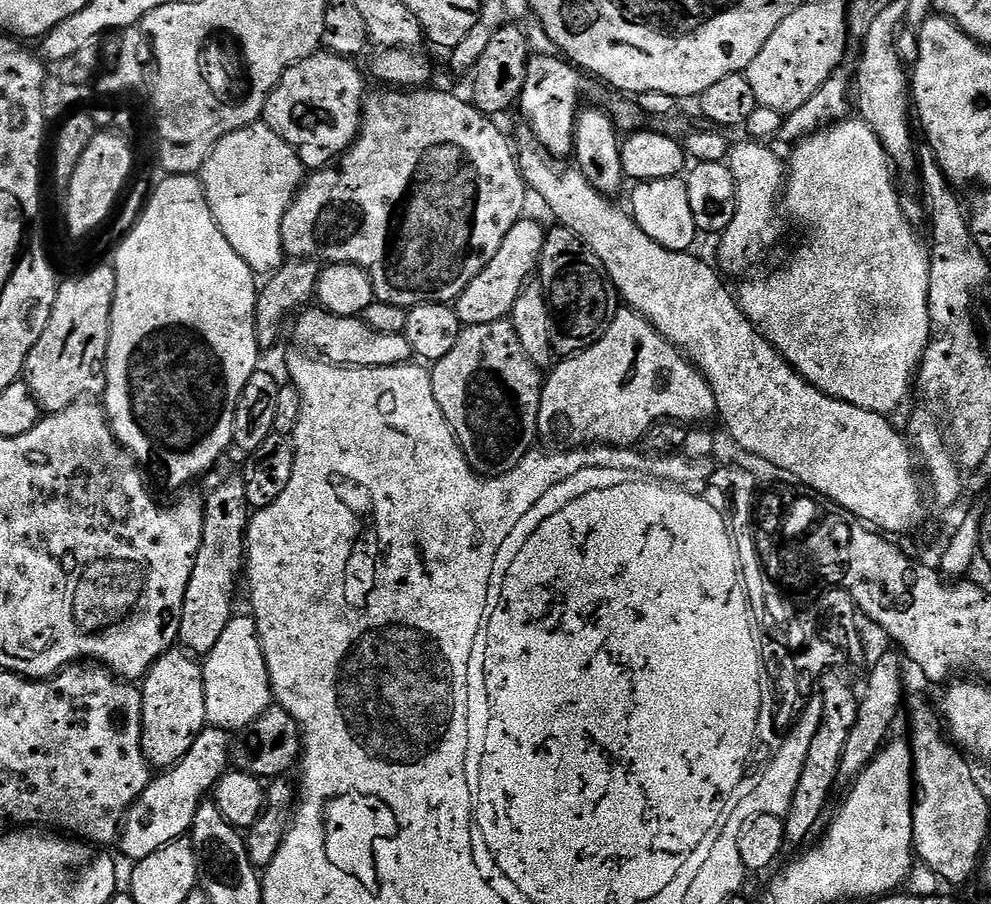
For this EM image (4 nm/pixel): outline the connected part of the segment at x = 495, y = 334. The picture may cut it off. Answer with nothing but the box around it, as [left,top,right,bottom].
[430,318,542,478]

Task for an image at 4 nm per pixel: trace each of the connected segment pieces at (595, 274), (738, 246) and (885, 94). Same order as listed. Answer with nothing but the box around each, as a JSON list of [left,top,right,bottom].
[[538,227,622,358],[718,142,786,277],[854,7,918,169]]

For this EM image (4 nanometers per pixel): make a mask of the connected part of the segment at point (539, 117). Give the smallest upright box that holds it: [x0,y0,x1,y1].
[518,55,597,157]

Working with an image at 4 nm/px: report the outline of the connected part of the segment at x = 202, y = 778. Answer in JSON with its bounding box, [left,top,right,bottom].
[118,726,229,862]

